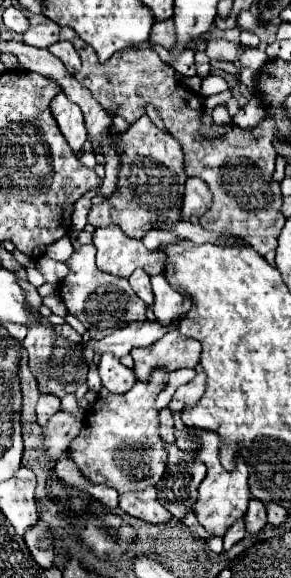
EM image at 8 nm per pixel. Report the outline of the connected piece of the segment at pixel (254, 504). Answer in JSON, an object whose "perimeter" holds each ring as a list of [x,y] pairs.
{"perimeter":[[[253,498],[249,502],[249,510],[245,514],[245,524],[247,524],[247,532],[249,534],[255,534],[259,532],[265,524],[267,524],[267,514],[265,514],[265,506],[261,500]]]}

